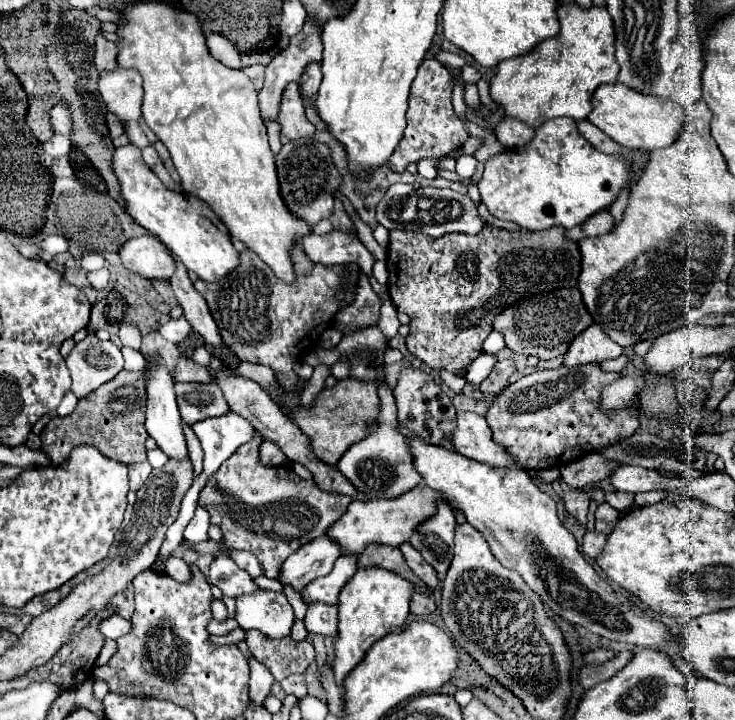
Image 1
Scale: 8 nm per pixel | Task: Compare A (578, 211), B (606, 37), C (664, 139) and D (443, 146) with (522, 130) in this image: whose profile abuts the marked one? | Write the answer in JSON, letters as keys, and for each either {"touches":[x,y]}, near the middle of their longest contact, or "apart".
{"A":{"touches":[523,143]},"B":{"touches":[521,121]},"C":"apart","D":"apart"}

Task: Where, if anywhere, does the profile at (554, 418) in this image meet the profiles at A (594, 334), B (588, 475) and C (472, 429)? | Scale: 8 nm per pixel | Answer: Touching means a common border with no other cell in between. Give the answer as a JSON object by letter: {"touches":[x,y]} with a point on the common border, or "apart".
{"A":{"touches":[580,365]},"B":{"touches":[581,457]},"C":{"touches":[498,444]}}

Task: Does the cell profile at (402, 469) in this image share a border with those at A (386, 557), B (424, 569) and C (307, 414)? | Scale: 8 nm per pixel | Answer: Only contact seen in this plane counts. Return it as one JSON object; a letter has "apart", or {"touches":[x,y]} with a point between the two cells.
{"A":"apart","B":"apart","C":{"touches":[351,445]}}

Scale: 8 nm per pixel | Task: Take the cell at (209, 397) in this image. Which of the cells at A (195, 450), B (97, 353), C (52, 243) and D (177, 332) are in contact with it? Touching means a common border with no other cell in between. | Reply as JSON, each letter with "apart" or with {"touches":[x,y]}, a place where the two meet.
{"A":{"touches":[185,421]},"B":"apart","C":"apart","D":"apart"}

